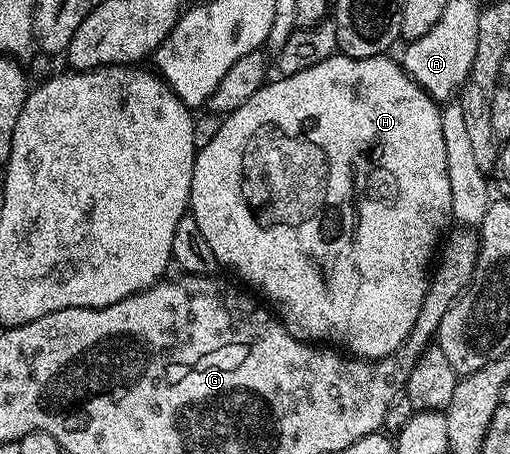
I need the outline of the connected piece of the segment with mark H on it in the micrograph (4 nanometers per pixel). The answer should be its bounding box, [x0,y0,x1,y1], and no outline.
[189,54,454,360]

